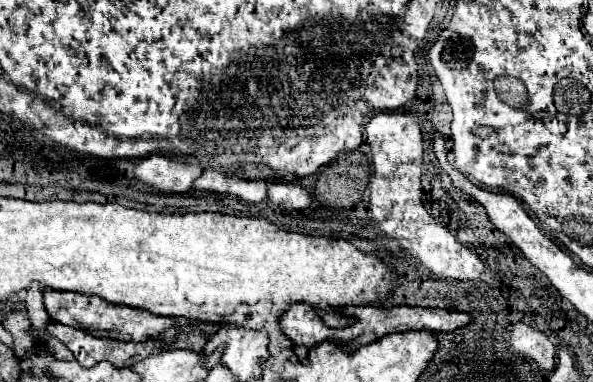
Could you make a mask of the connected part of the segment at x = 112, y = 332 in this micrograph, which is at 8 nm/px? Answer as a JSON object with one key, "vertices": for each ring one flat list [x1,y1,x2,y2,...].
{"vertices":[[41,290,43,300,45,300,45,310,47,314,67,326,73,328,83,328,85,332,93,336,103,336,111,340,131,340,131,342,145,342,149,338,157,338,163,334,167,328,181,328,177,320,173,318,159,318,155,314,147,314,147,310,135,310,127,306,115,306,111,302,103,302,101,298,95,296,85,296,85,294,63,294,57,290]]}

